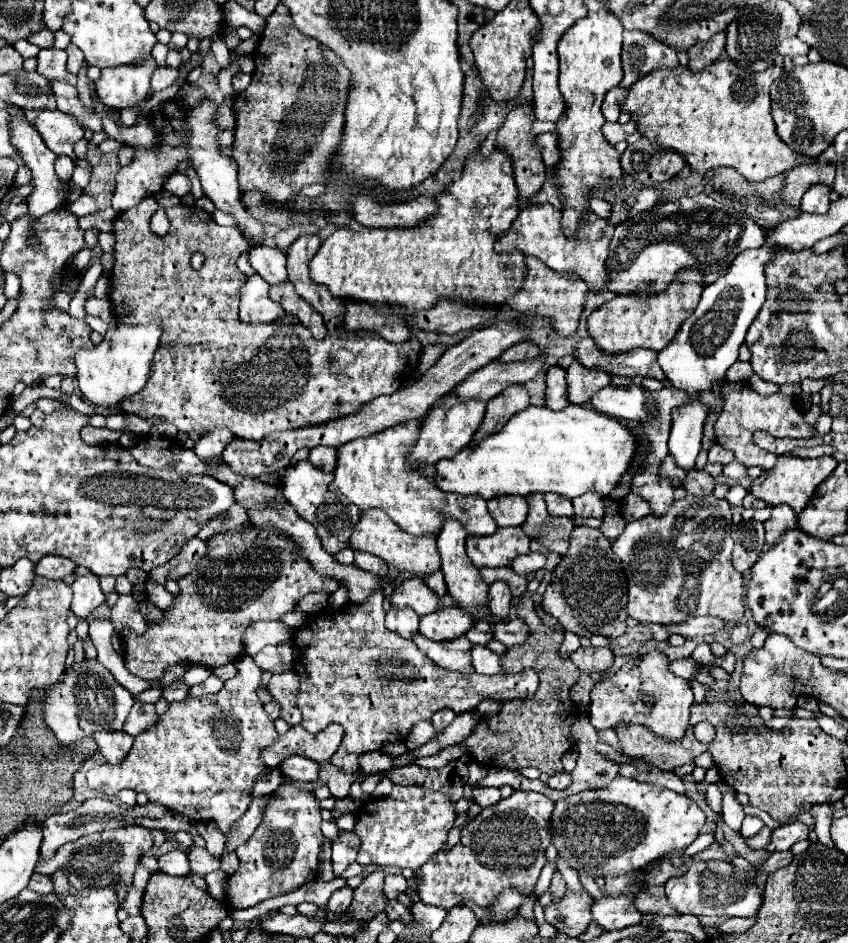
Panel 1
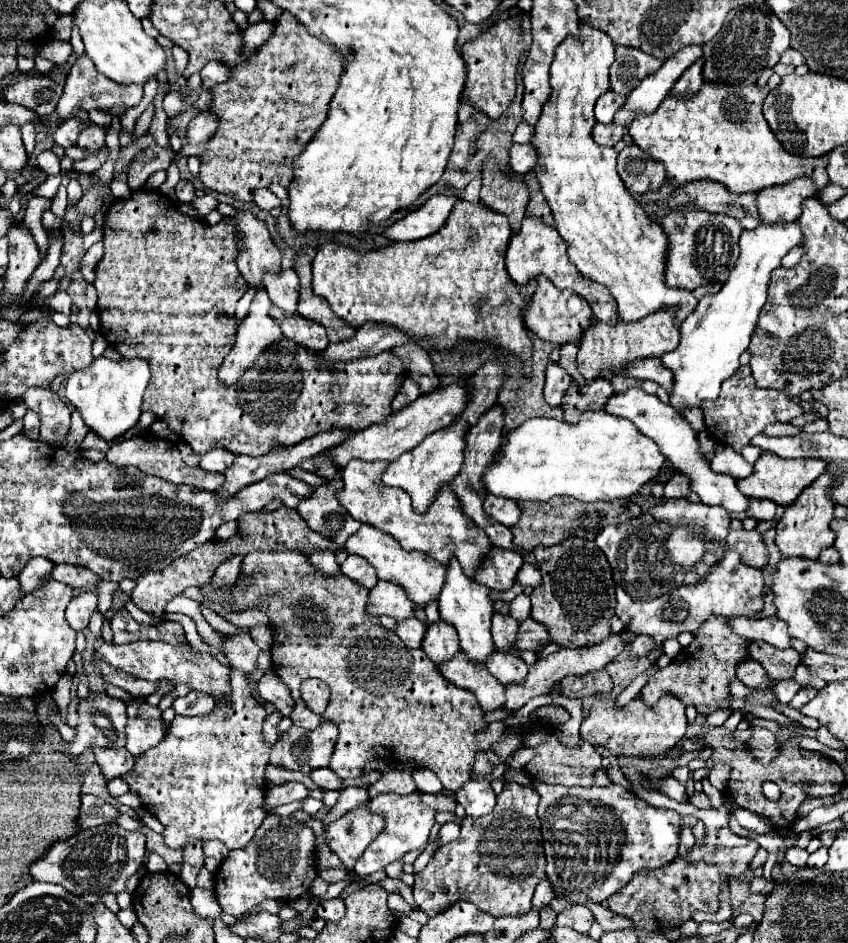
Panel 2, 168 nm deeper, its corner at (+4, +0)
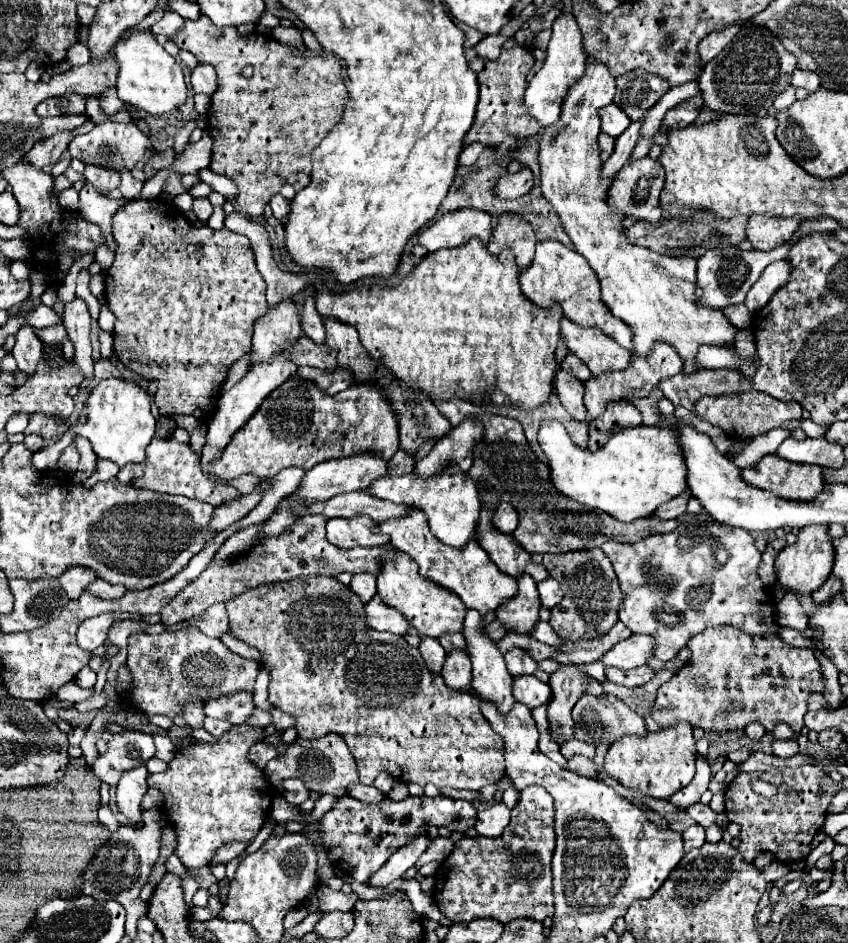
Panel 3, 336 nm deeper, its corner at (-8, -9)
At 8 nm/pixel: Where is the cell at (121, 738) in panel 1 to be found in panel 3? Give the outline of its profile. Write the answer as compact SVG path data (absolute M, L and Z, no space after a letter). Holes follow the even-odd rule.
M138 766L138 768L126 770L124 776L120 778L118 786L116 786L116 802L118 802L118 808L120 808L120 812L130 822L138 822L140 816L142 816L140 800L142 800L144 792L148 790L146 776L148 776L146 766Z

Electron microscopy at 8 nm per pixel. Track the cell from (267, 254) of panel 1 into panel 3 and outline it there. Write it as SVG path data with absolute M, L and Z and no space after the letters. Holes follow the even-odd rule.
M308 296L304 306L302 306L302 330L308 338L316 340L316 342L324 342L324 324L322 324L322 316L316 312L314 308L314 298Z

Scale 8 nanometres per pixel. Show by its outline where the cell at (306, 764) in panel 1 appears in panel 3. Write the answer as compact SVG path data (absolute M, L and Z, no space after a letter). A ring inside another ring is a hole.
M352 784L348 788L348 796L356 798L356 800L362 800L362 802L380 802L384 798L384 794L378 788L364 786L364 784Z

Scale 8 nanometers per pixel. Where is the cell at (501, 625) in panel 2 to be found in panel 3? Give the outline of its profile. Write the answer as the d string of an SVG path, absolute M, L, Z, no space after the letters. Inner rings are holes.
M512 648L504 654L508 672L512 676L520 676L520 674L534 674L536 670L536 660L522 648Z

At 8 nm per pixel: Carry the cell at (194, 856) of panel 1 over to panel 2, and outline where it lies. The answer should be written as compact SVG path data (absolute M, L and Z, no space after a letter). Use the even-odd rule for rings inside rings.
M282 783L276 787L270 787L264 797L264 811L270 811L272 807L300 801L308 795L308 789L302 783Z

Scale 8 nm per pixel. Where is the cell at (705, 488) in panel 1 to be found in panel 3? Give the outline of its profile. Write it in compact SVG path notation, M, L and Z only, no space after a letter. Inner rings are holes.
M686 490L686 492L682 492L680 496L668 500L666 504L662 504L662 506L654 512L654 516L658 516L658 518L666 518L666 520L670 520L670 518L678 518L678 516L682 516L682 514L686 512L686 504L688 504L688 500L690 500L690 492Z

